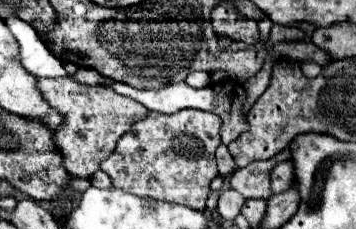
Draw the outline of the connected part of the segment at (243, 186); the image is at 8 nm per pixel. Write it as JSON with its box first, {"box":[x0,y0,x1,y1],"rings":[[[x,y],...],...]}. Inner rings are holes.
{"box":[230,150,290,200],"rings":[[[288,150],[280,152],[278,156],[264,160],[264,162],[252,162],[244,168],[234,170],[232,178],[230,178],[230,186],[234,186],[236,192],[240,192],[244,198],[264,198],[268,200],[272,196],[270,190],[270,170],[286,160],[290,156]]]}

